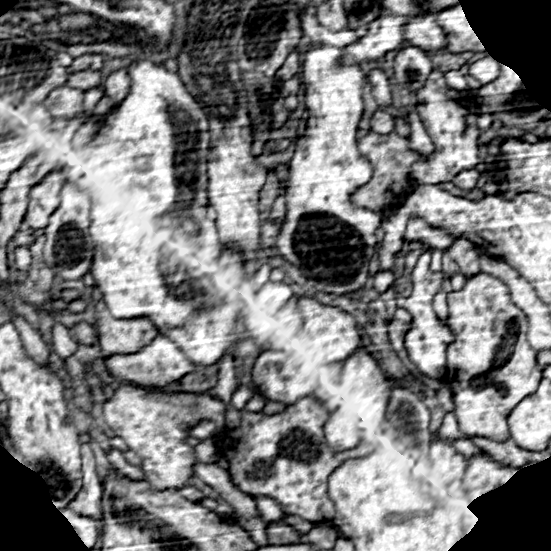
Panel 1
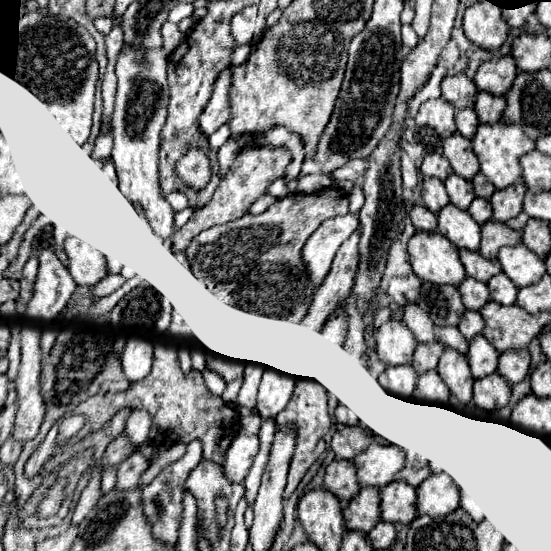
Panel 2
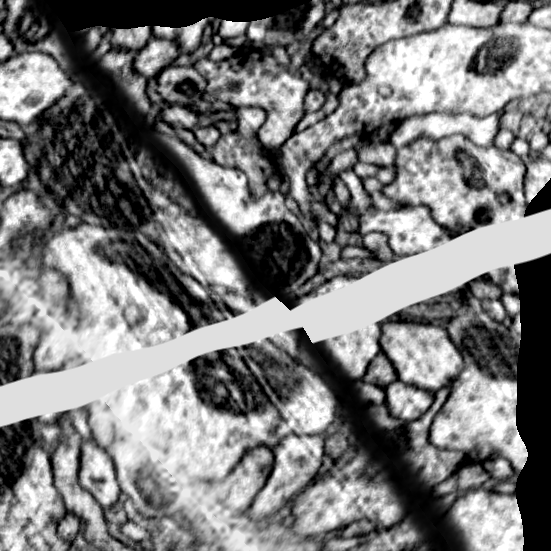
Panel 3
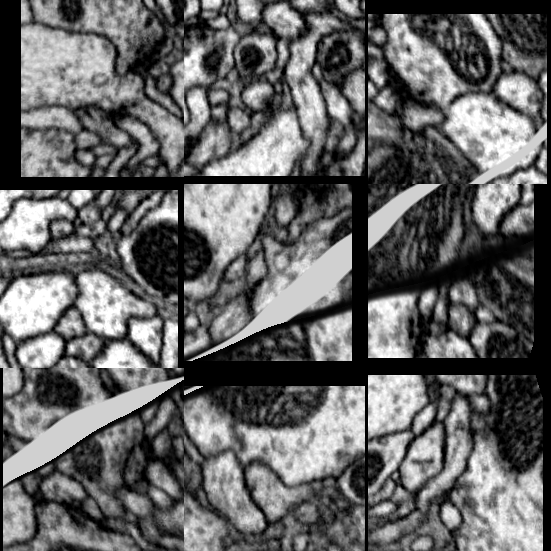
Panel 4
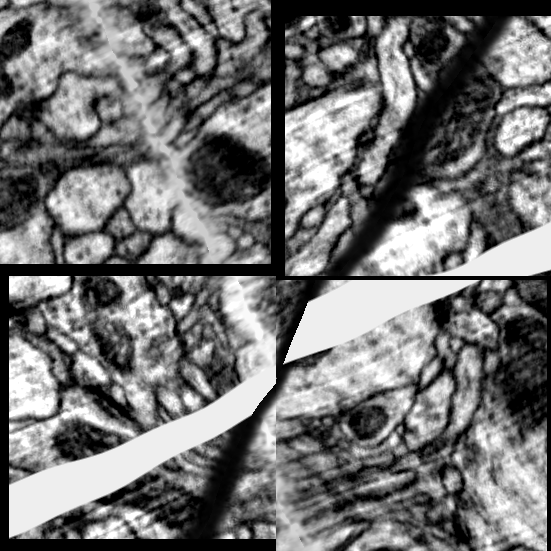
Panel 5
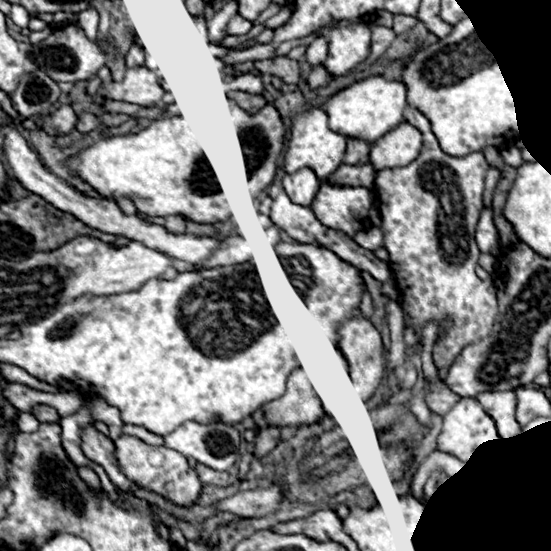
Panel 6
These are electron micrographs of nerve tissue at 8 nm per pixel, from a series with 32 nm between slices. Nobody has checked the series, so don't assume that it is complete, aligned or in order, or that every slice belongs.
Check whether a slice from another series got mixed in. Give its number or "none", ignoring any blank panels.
2

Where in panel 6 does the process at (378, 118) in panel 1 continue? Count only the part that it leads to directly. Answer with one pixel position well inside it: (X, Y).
(87, 123)

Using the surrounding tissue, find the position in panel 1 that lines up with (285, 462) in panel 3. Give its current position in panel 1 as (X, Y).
(152, 357)

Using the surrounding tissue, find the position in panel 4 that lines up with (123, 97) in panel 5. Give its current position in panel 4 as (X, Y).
(72, 216)

